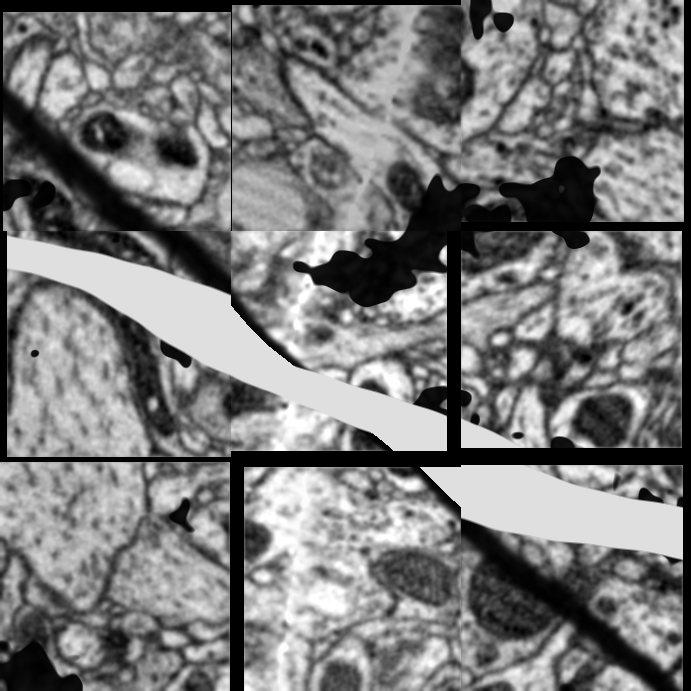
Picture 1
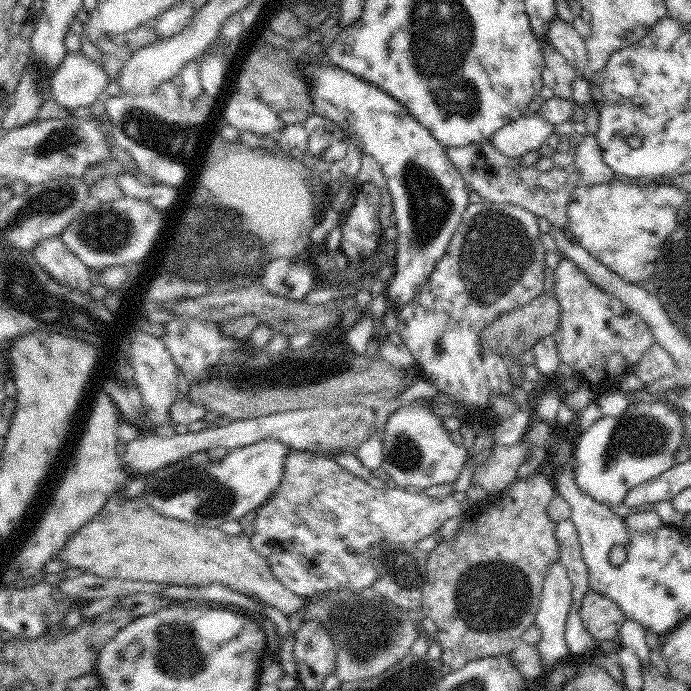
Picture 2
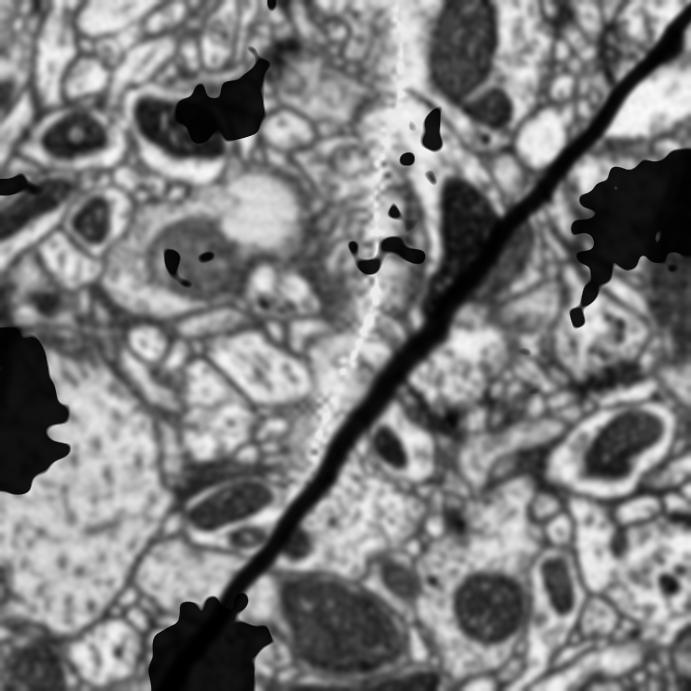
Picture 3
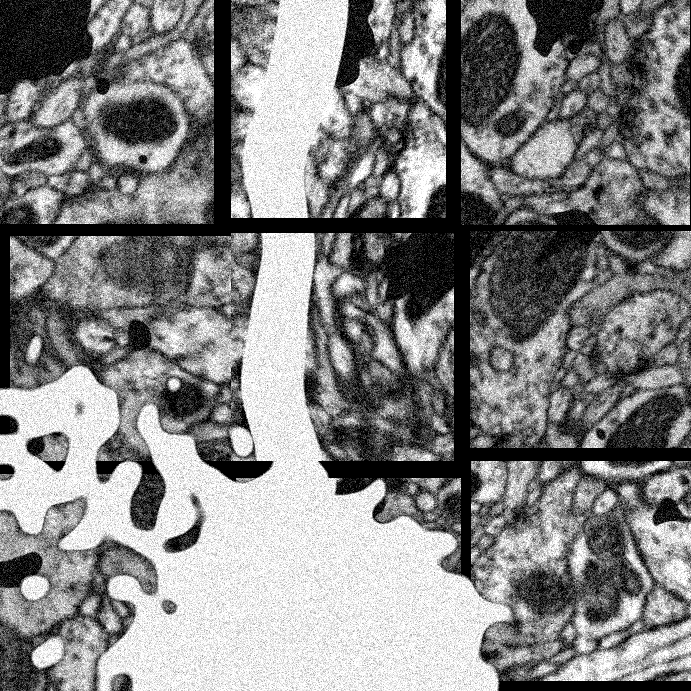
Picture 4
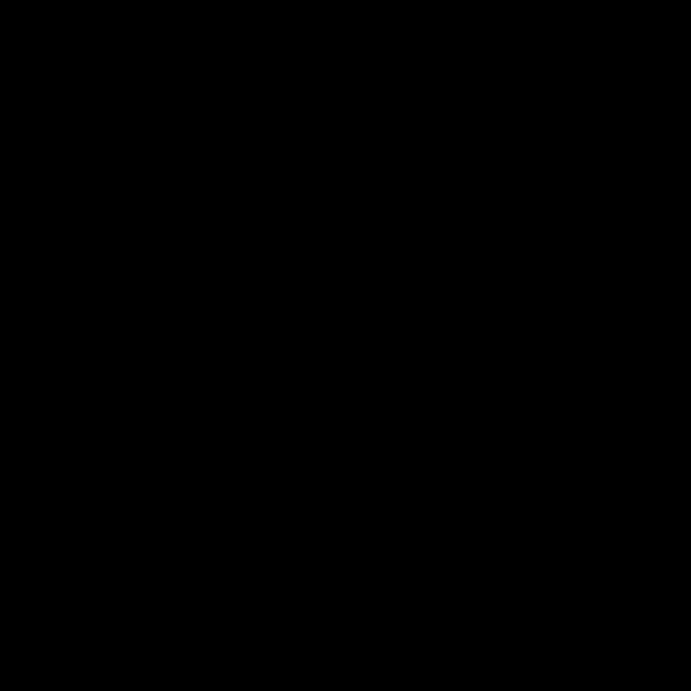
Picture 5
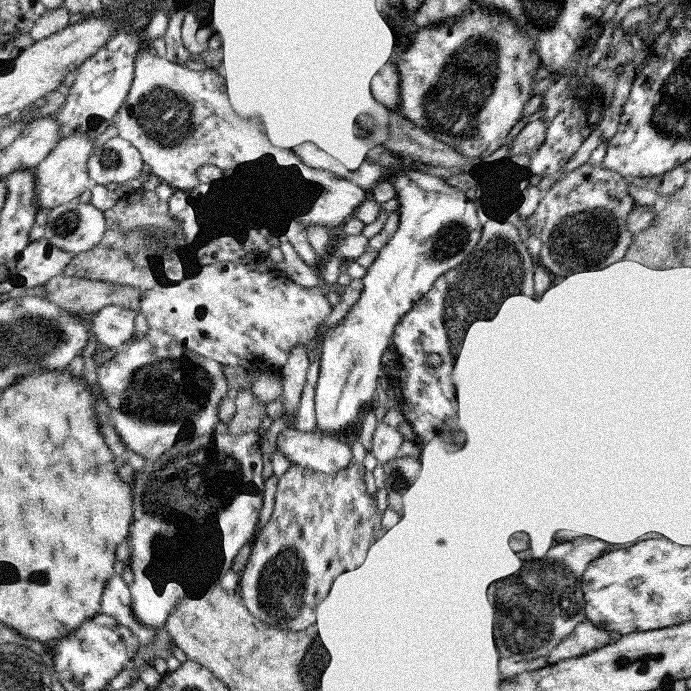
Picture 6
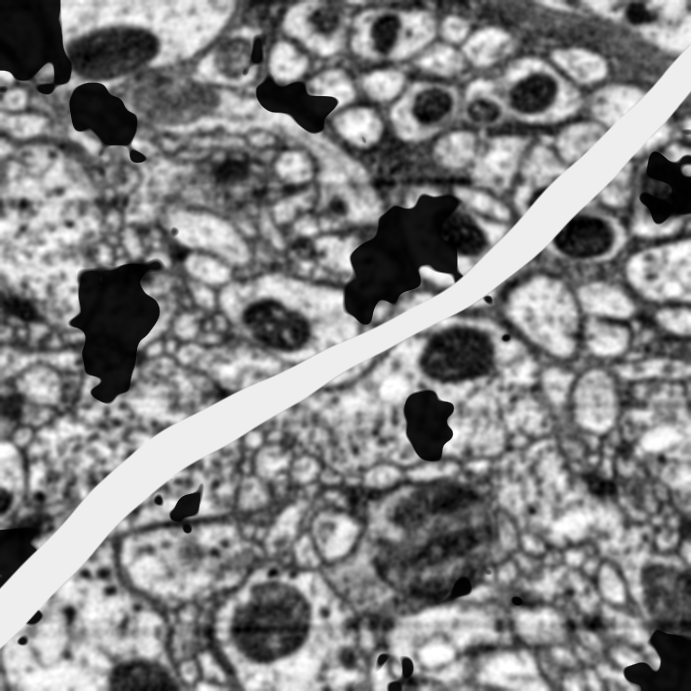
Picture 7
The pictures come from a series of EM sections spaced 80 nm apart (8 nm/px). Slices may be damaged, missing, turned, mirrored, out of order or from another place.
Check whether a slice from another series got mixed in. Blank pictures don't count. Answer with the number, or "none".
7

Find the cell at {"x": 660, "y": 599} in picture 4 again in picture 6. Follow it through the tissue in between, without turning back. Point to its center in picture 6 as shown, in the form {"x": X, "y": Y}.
{"x": 586, "y": 638}

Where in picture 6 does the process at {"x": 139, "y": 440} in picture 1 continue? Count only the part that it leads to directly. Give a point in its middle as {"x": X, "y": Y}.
{"x": 32, "y": 509}

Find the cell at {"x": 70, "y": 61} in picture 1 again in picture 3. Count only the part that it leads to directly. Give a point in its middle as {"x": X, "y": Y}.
{"x": 89, "y": 75}

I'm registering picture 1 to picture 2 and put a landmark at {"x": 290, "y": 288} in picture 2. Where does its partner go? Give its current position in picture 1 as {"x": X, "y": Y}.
{"x": 265, "y": 290}

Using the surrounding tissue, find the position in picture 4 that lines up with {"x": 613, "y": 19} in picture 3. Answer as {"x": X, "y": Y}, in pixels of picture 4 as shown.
{"x": 638, "y": 32}

